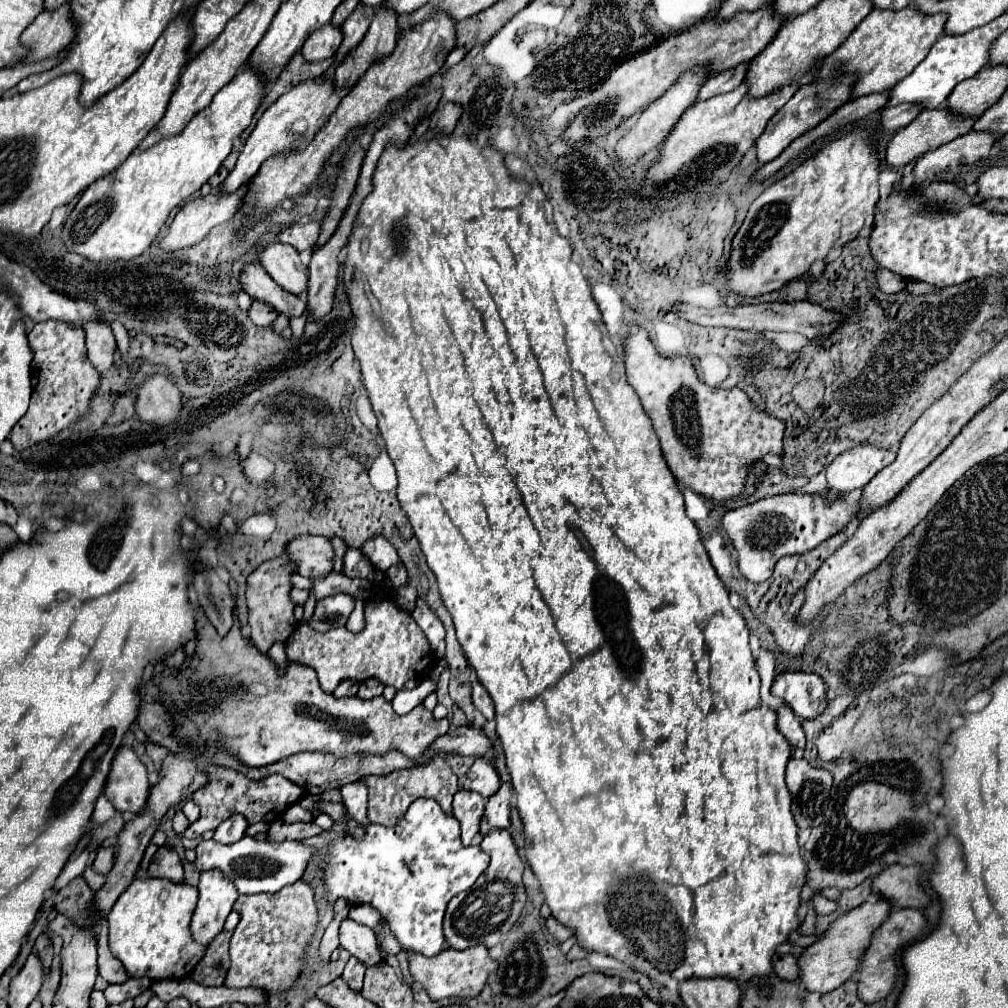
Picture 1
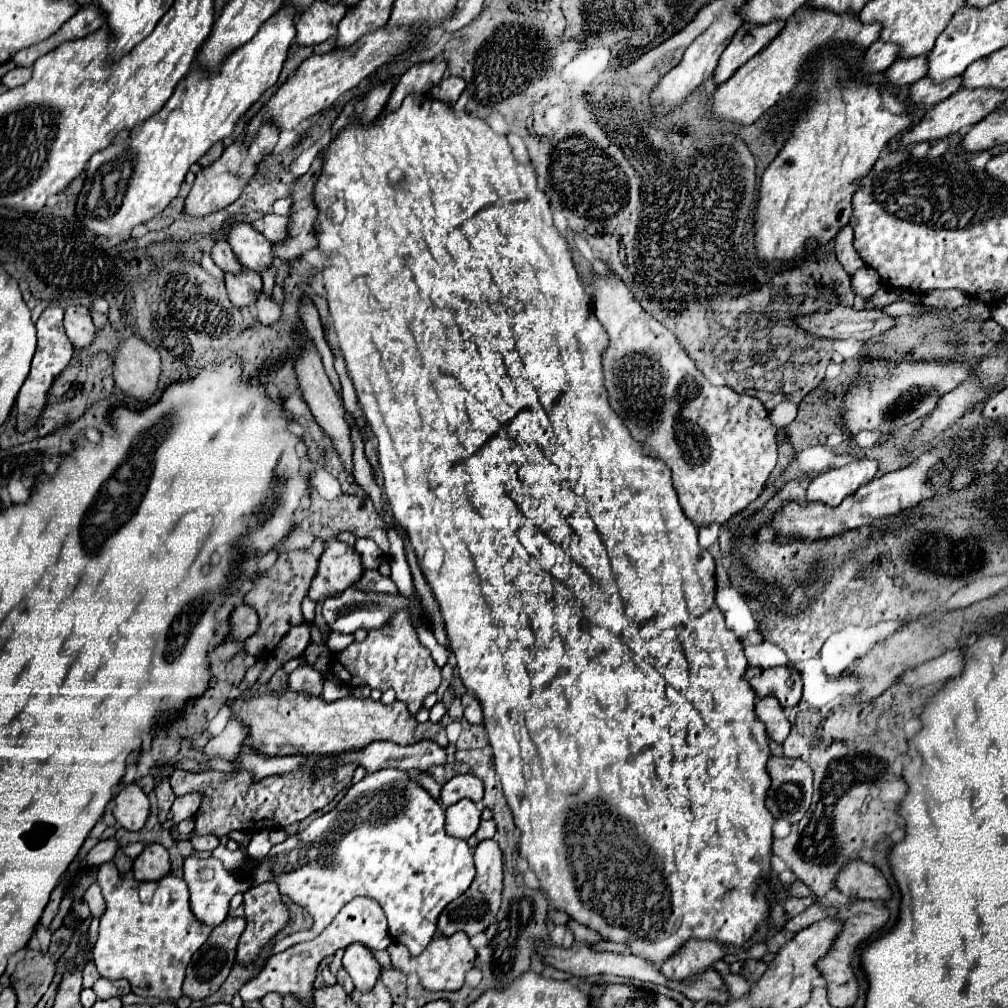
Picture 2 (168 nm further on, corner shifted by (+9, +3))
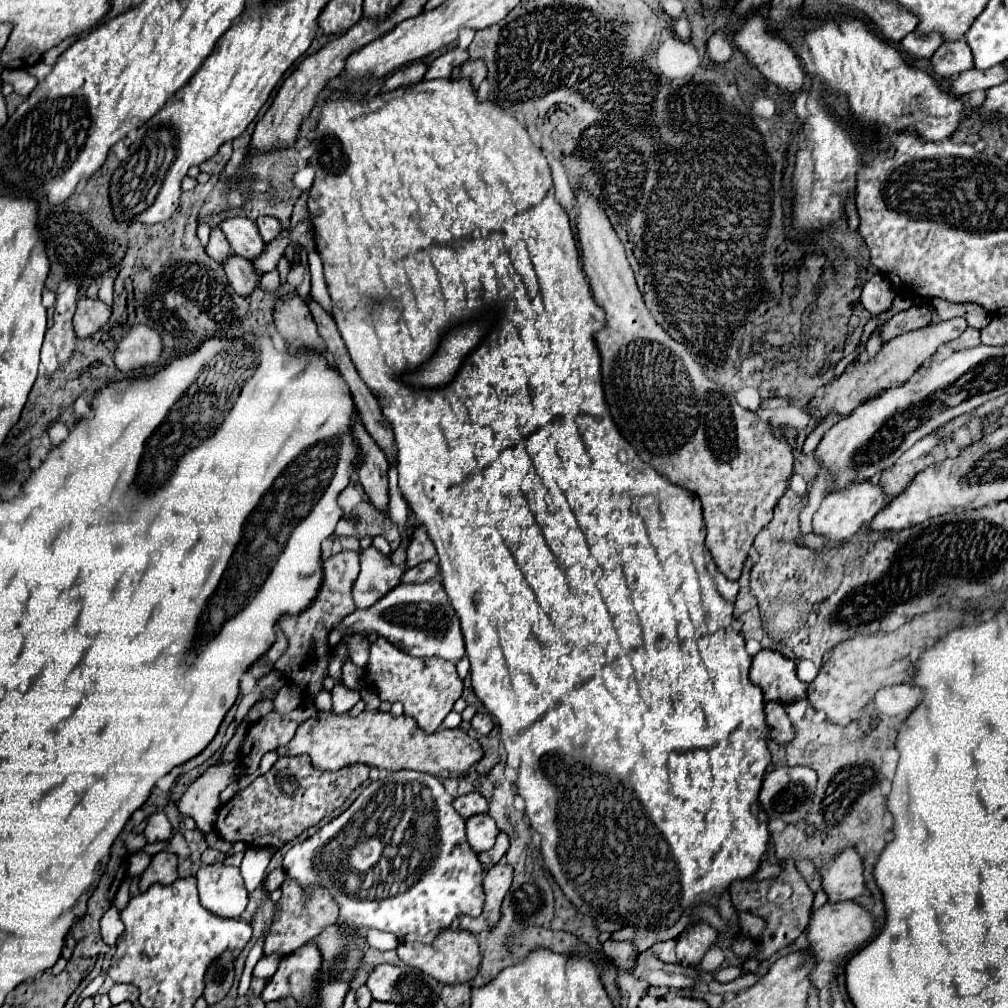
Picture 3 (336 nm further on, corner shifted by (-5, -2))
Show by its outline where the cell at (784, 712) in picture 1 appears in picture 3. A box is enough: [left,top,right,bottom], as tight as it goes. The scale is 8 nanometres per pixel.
[765,701,795,745]

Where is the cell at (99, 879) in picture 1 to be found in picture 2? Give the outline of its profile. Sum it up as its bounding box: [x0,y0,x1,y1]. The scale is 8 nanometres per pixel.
[83,884,105,918]

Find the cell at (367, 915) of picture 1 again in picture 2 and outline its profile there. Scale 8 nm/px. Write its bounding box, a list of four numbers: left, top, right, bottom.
[239,898,391,1004]

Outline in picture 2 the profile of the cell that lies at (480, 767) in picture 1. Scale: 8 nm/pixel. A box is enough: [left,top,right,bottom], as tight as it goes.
[439,774,483,808]

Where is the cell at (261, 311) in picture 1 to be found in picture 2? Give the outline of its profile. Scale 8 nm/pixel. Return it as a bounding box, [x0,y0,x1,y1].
[225,270,261,308]

